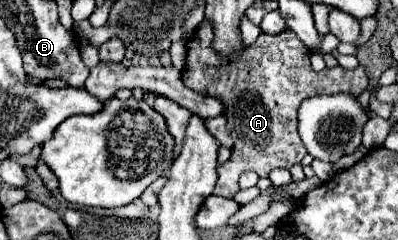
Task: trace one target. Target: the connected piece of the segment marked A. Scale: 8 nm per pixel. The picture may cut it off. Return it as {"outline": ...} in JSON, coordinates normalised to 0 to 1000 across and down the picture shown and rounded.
{"outline":[[[508,79],[492,121],[492,154],[467,179],[467,288],[457,304],[462,354],[508,388],[558,413],[573,496],[573,546],[588,579],[583,654],[573,679],[548,696],[548,763],[538,813],[583,821],[598,796],[598,738],[613,713],[643,713],[653,738],[693,696],[729,704],[754,679],[769,646],[769,613],[749,571],[749,446],[759,413],[779,396],[834,396],[834,388],[884,388],[899,404],[925,363],[925,321],[915,279],[864,288],[834,279],[804,304],[779,279],[779,213],[764,196],[734,129],[709,129],[698,146],[653,138],[648,163],[623,188],[598,229],[558,238],[533,204],[538,113],[528,79]]]}

